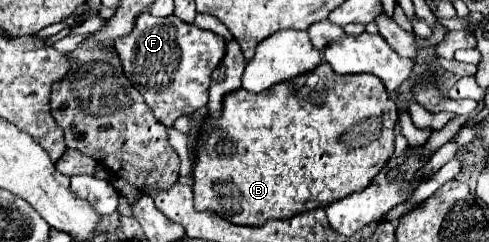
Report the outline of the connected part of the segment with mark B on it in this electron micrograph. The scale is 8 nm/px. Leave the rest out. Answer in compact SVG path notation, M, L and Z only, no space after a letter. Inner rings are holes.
M328 63L318 65L314 71L302 73L290 81L276 83L268 91L262 91L262 93L250 93L246 89L232 91L222 101L222 113L216 119L216 127L206 125L198 137L194 169L192 169L194 205L198 211L214 211L216 215L220 215L226 221L236 223L236 225L264 225L270 219L290 219L298 213L306 213L306 211L316 209L316 207L324 207L332 201L338 201L340 197L346 197L350 193L360 191L364 185L368 185L376 177L376 173L380 173L380 169L386 165L386 161L394 153L394 125L396 125L396 121L398 121L396 103L392 101L390 93L384 89L382 81L376 75L370 75L370 73L338 75L332 71L332 67Z

